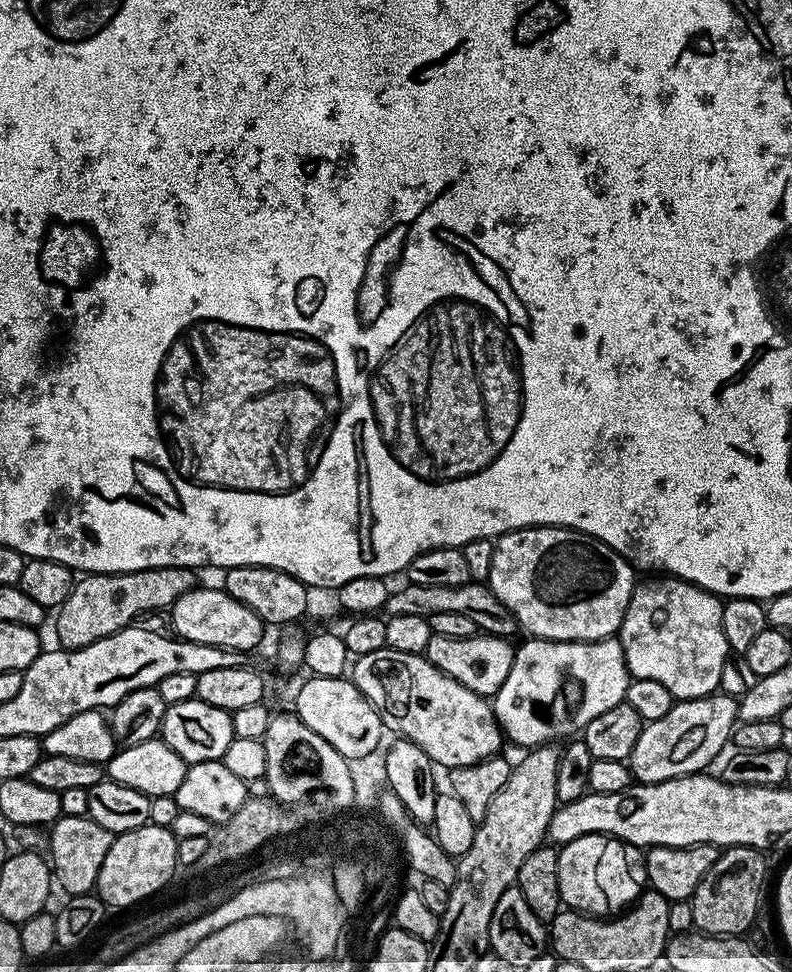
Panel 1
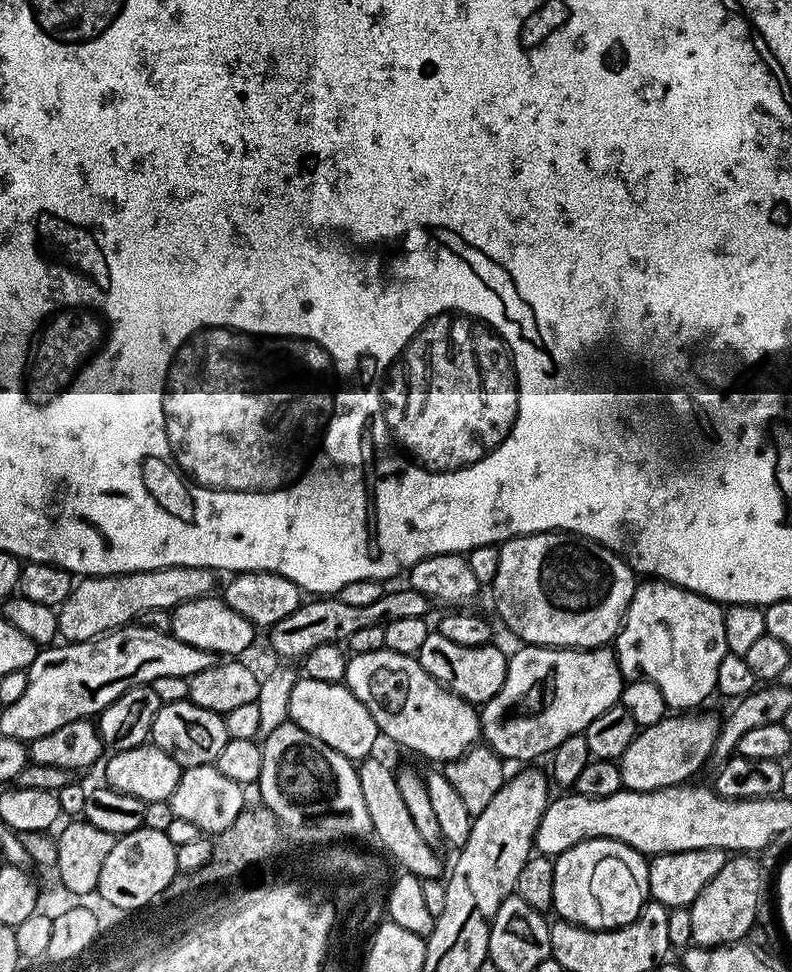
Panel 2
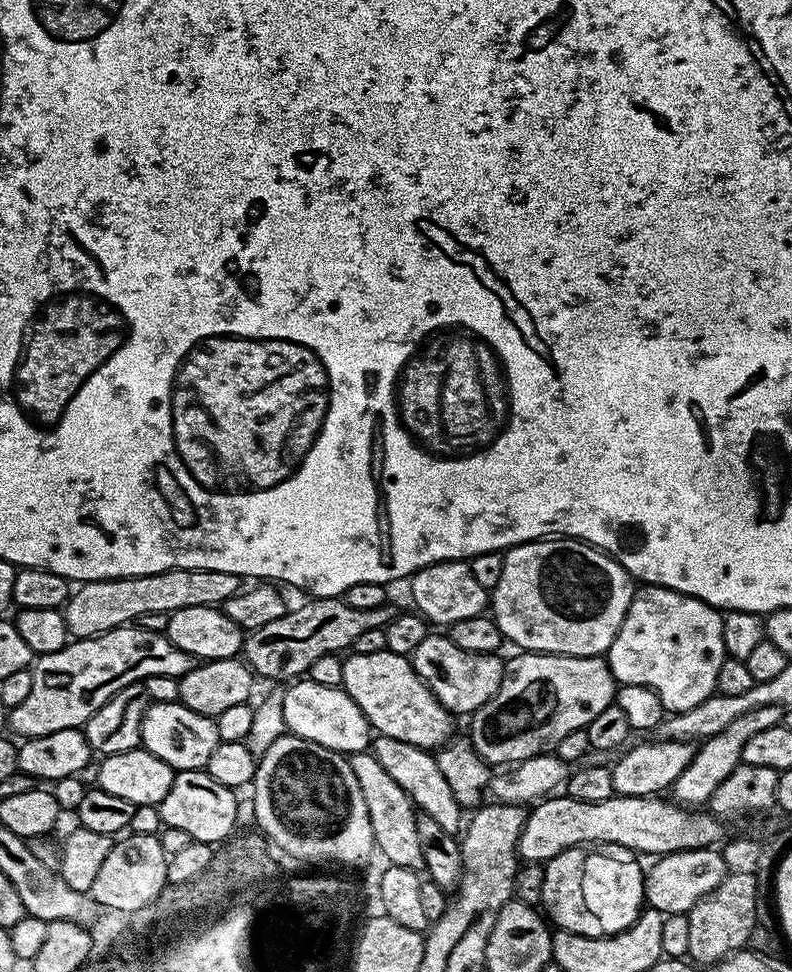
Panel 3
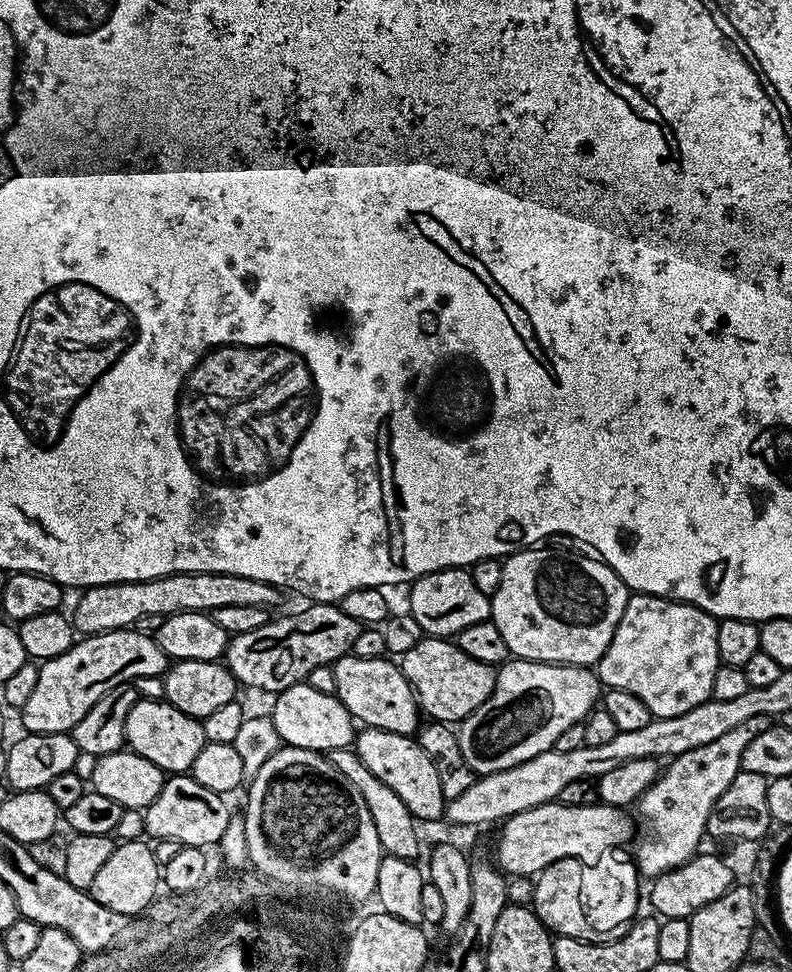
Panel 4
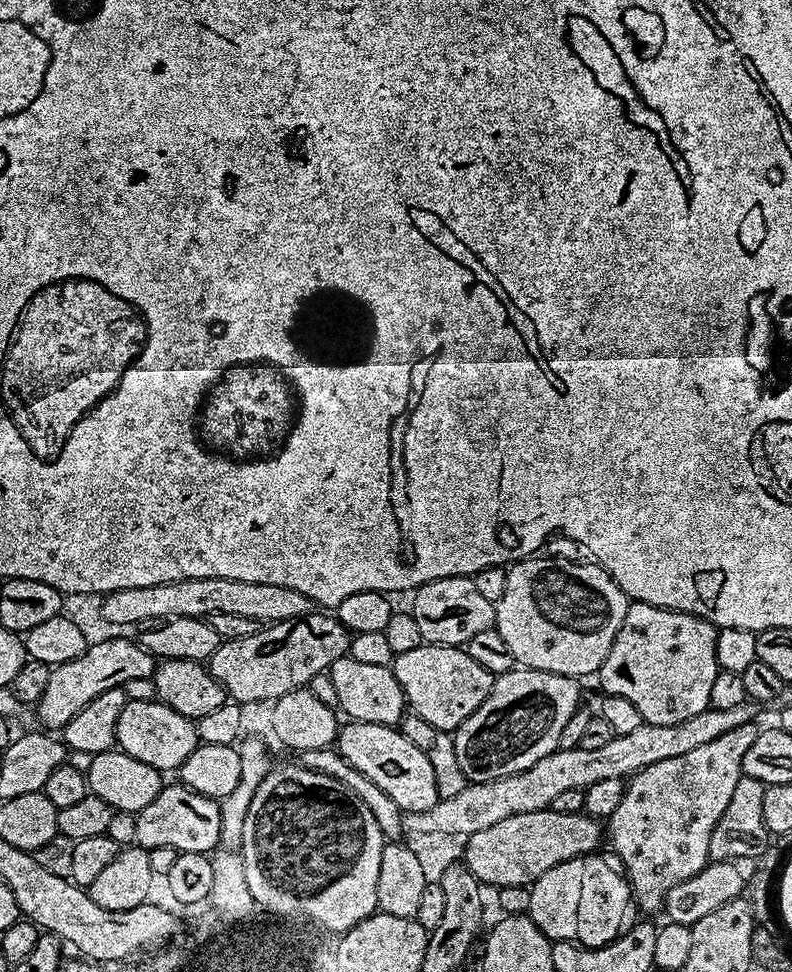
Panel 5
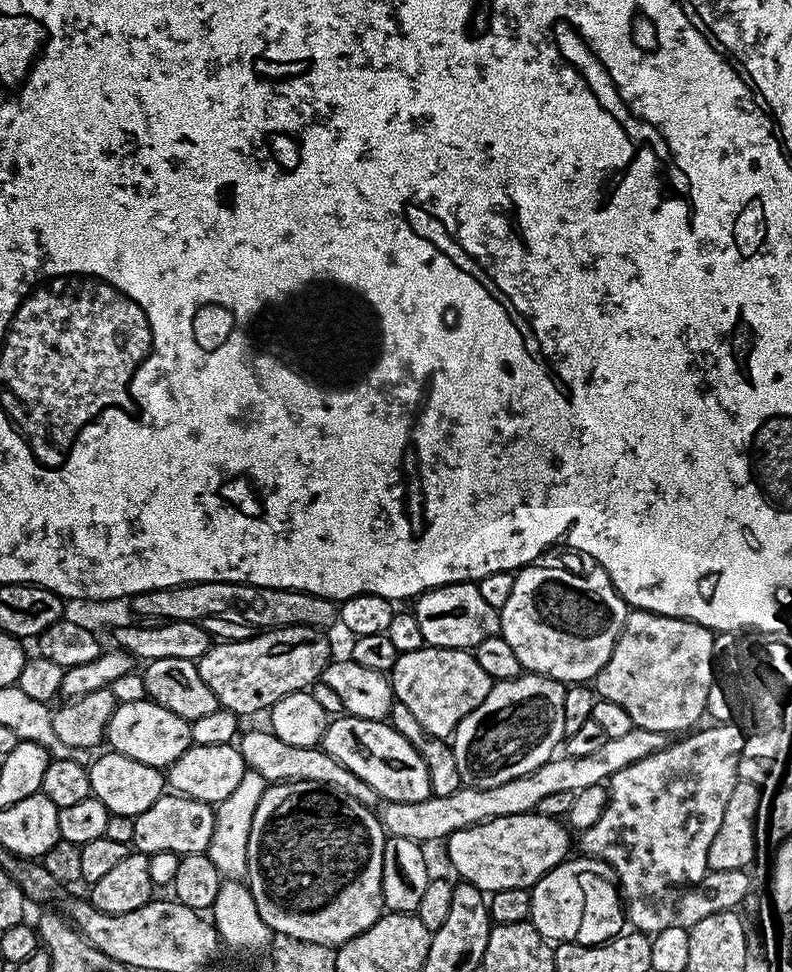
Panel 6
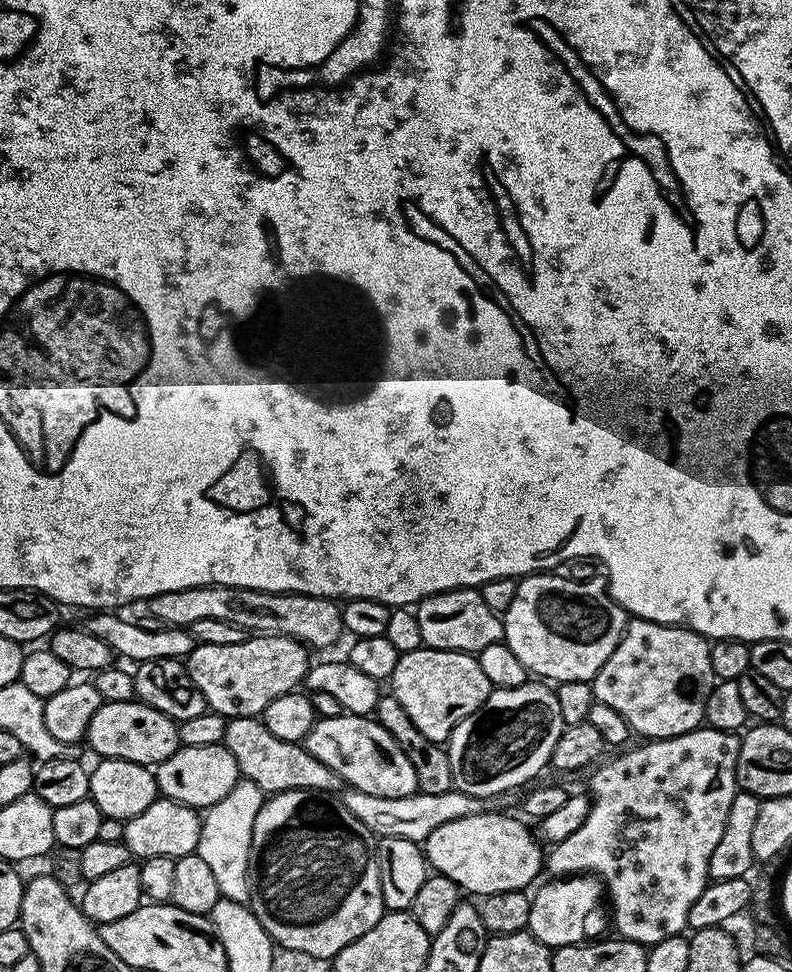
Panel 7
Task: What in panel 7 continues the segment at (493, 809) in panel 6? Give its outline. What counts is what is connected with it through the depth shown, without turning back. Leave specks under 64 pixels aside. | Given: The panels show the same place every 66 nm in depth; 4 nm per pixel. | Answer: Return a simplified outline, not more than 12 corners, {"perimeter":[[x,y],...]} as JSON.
{"perimeter":[[348,790],[344,805],[377,837],[427,840],[438,826],[489,811],[455,790],[382,798]]}

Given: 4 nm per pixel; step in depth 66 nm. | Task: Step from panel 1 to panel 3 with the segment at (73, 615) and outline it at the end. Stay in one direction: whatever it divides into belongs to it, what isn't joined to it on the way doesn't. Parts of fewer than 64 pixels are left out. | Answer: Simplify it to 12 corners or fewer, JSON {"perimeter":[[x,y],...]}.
{"perimeter":[[193,568],[90,580],[62,611],[91,638],[135,616],[220,606],[235,576]]}

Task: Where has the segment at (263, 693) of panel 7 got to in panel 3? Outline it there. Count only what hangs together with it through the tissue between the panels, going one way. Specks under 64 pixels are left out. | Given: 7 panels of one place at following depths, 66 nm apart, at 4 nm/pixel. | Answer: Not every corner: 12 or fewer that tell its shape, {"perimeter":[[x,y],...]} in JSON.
{"perimeter":[[312,598],[247,633],[257,677],[299,677],[384,628],[388,606]]}

